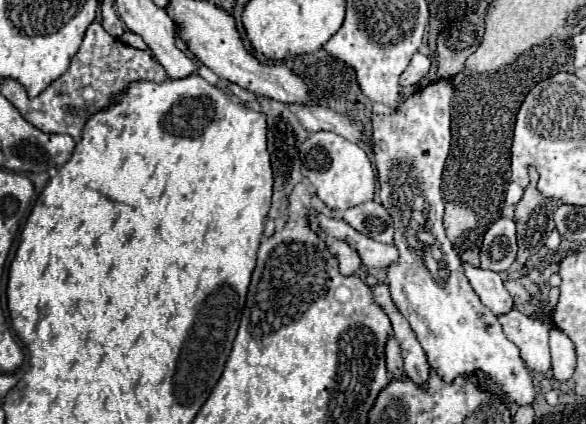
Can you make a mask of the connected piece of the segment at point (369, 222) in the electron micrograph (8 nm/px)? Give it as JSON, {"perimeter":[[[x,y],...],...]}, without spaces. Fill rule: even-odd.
{"perimeter":[[[364,202],[358,204],[354,208],[348,208],[342,218],[358,232],[362,232],[364,236],[376,240],[376,242],[384,242],[384,244],[392,244],[394,242],[394,222],[392,216],[388,214],[388,210],[376,202]]]}

